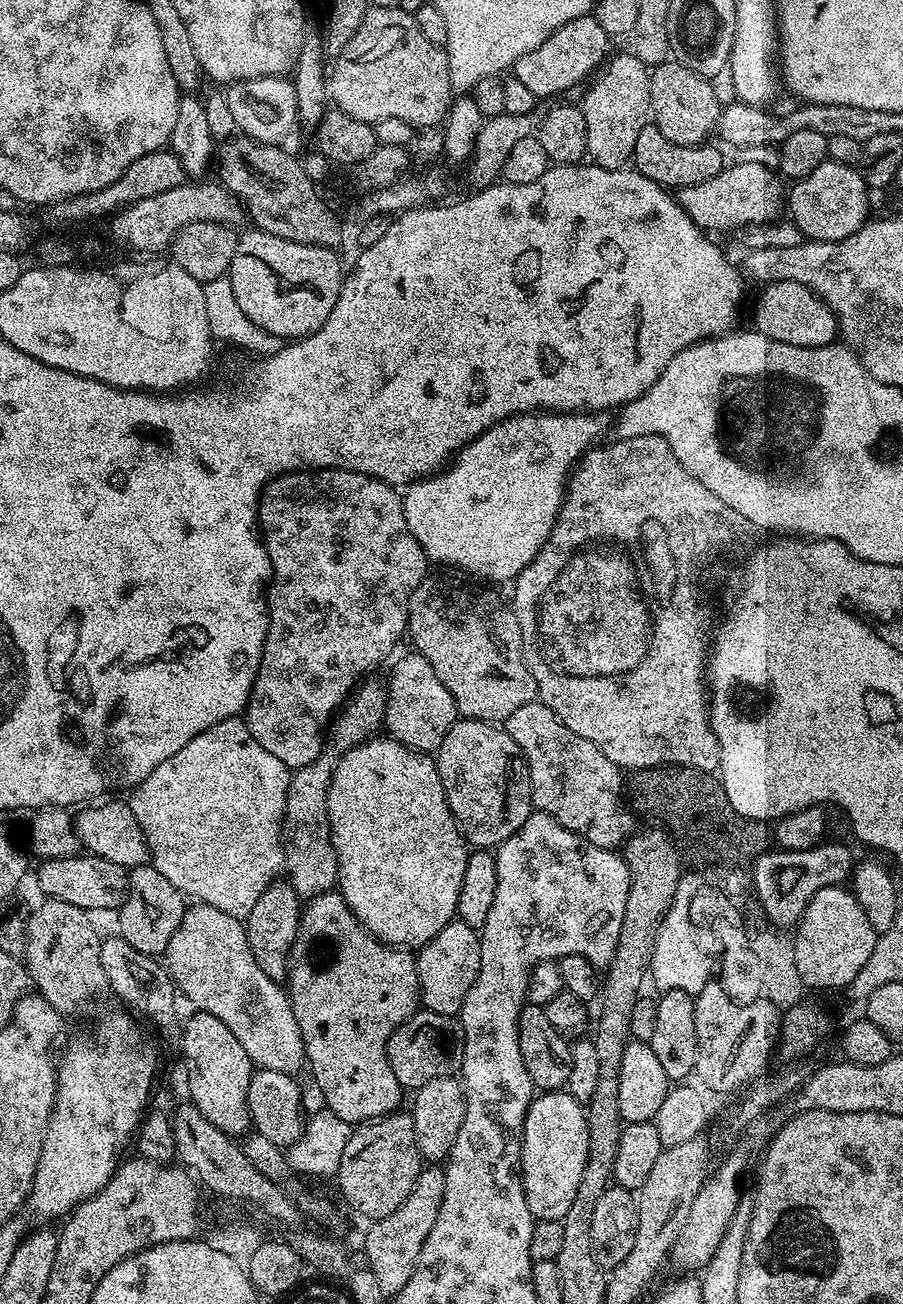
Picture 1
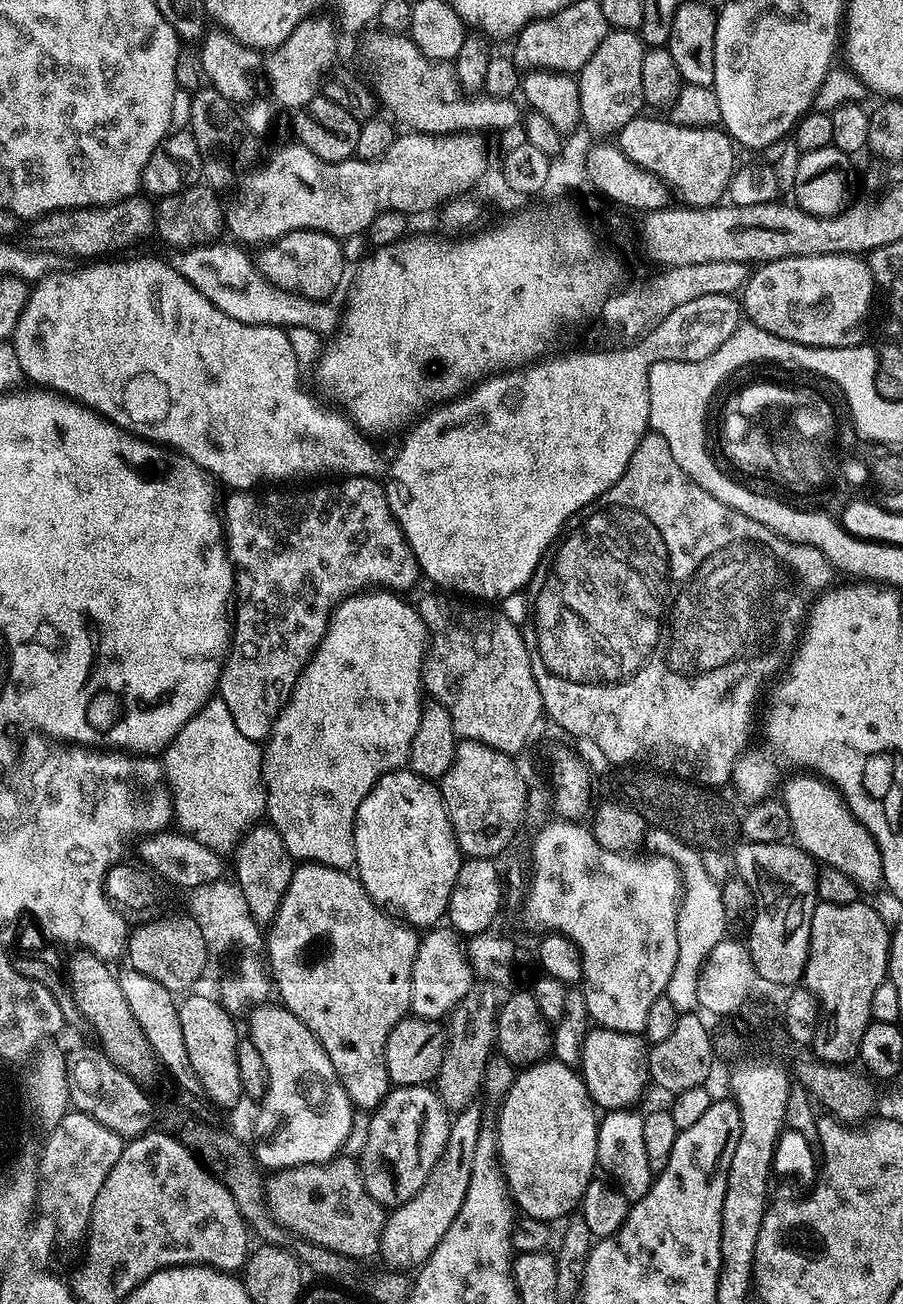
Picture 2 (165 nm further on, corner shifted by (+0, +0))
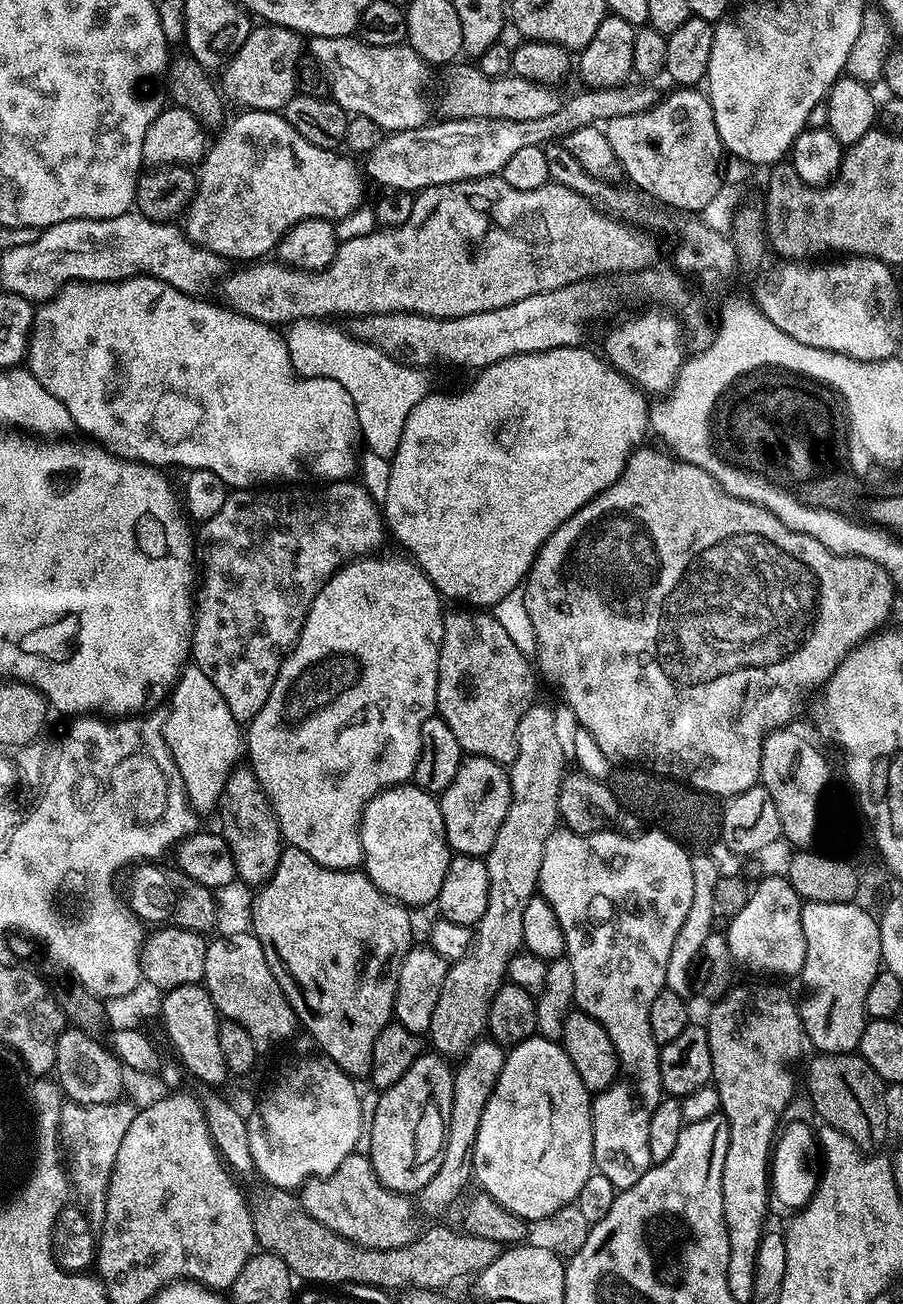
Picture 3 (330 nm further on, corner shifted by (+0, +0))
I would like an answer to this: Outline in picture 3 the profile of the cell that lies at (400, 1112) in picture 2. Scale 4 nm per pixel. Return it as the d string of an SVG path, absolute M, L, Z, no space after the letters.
M420 1055L414 1066L410 1066L410 1070L406 1070L406 1074L394 1082L394 1086L380 1092L374 1112L367 1157L380 1181L391 1192L419 1194L426 1182L438 1174L438 1166L442 1166L450 1122L454 1068L443 1055L428 1055Z

